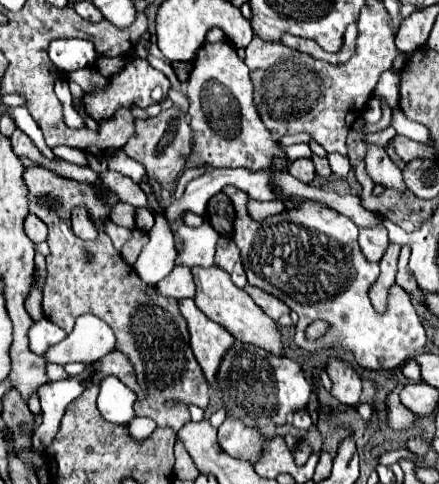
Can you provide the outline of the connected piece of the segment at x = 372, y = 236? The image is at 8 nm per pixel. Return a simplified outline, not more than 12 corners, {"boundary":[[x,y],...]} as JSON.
{"boundary":[[361,228],[359,246],[379,262],[389,246],[385,228]]}

